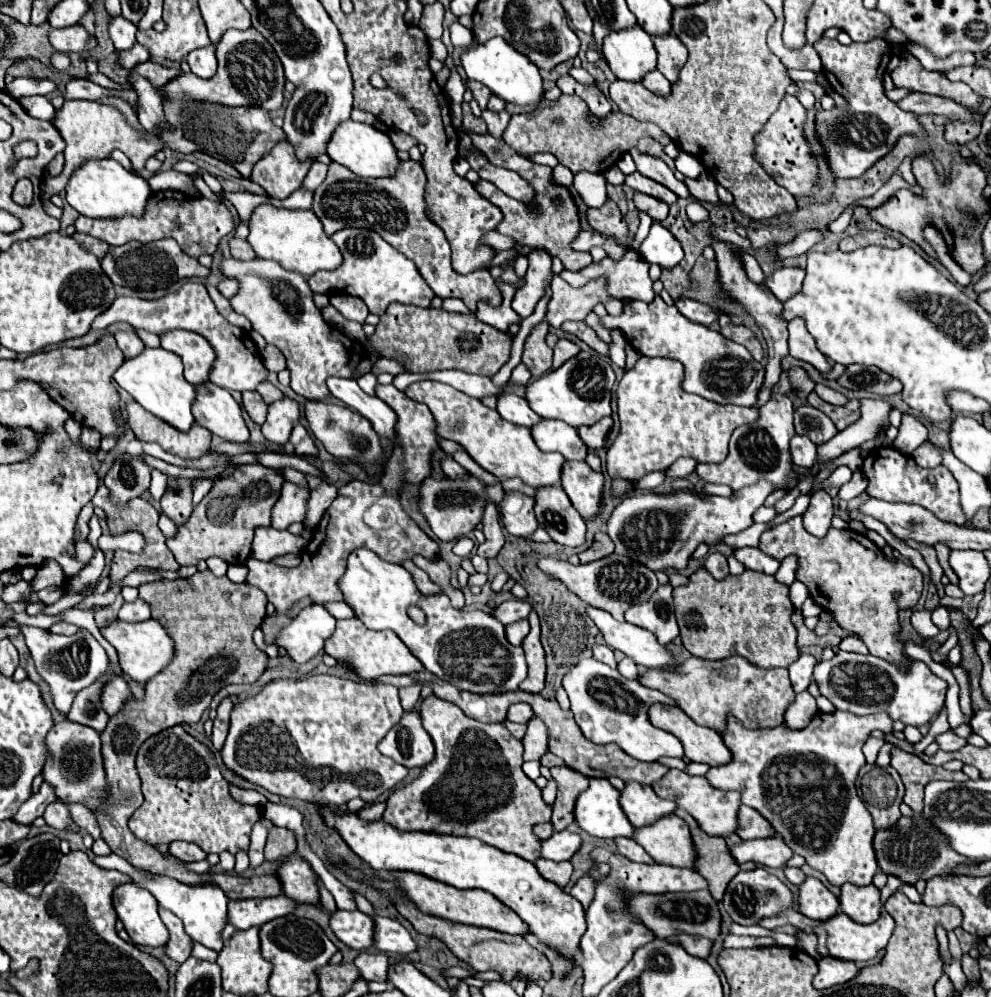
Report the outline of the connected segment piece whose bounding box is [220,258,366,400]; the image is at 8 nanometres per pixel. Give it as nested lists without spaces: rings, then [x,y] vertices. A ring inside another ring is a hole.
[[[226,258],[220,262],[220,272],[238,282],[238,292],[230,298],[232,308],[246,316],[252,322],[252,328],[286,356],[292,378],[290,388],[296,394],[308,400],[324,400],[330,396],[326,386],[328,376],[352,378],[356,362],[360,362],[366,352],[358,342],[352,342],[340,330],[324,322],[320,310],[312,302],[312,290],[302,274],[284,270],[284,266],[278,266],[276,262],[260,258],[250,262]]]

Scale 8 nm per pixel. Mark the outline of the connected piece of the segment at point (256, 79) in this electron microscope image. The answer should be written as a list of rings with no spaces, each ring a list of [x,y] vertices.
[[[254,28],[248,30],[228,30],[216,44],[218,70],[212,78],[198,78],[192,72],[174,78],[164,86],[164,94],[170,100],[190,98],[202,102],[218,102],[224,106],[260,106],[264,110],[278,110],[282,106],[284,92],[284,70],[282,62],[274,54],[272,46]]]

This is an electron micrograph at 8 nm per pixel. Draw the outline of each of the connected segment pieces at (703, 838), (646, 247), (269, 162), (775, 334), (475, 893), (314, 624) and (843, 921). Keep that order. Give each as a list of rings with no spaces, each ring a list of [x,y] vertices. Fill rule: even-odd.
[[[676,808],[674,814],[680,816],[690,826],[692,844],[694,844],[694,850],[696,850],[696,866],[694,866],[694,870],[700,876],[706,878],[712,898],[716,898],[716,902],[720,902],[730,878],[740,872],[738,864],[728,854],[724,838],[704,834],[704,830],[700,830],[696,826],[694,818],[688,812],[684,812],[682,808]]]
[[[654,222],[650,228],[648,238],[640,244],[638,252],[648,258],[650,264],[658,264],[664,270],[672,270],[684,258],[684,250],[680,242],[668,232],[660,222]]]
[[[280,140],[280,144],[276,144],[268,152],[268,156],[264,156],[260,162],[256,162],[256,166],[254,166],[252,174],[250,174],[250,180],[256,182],[258,186],[262,186],[268,192],[270,198],[284,200],[296,190],[296,186],[302,186],[302,180],[304,180],[304,176],[306,176],[312,162],[314,162],[314,158],[300,160],[296,156],[296,152],[294,152],[294,146],[290,142],[286,142],[286,140]]]
[[[712,240],[712,248],[716,252],[716,260],[718,260],[718,274],[720,274],[720,284],[722,284],[722,290],[726,294],[730,294],[736,302],[744,304],[748,308],[748,312],[756,318],[760,330],[768,344],[768,364],[766,364],[766,378],[764,378],[764,386],[760,388],[760,394],[758,394],[758,402],[756,402],[756,408],[764,406],[768,402],[768,396],[772,396],[772,388],[776,386],[776,382],[780,380],[780,374],[782,374],[782,358],[788,354],[788,324],[780,318],[780,310],[782,310],[782,302],[772,296],[768,290],[760,288],[758,284],[754,284],[748,276],[746,276],[746,270],[744,270],[744,264],[742,264],[742,258],[740,258],[740,250],[734,248],[732,244],[728,242],[722,242],[722,240]]]
[[[398,872],[398,878],[394,882],[426,914],[434,914],[434,916],[446,918],[450,922],[460,922],[460,924],[472,924],[472,926],[498,930],[498,932],[504,932],[504,934],[518,934],[518,936],[528,934],[528,926],[524,926],[524,922],[520,922],[520,918],[516,918],[516,912],[508,910],[496,898],[488,896],[488,892],[482,892],[482,890],[456,890],[452,886],[440,884],[436,880],[430,880],[430,878],[422,876],[422,874],[414,874],[414,872]]]
[[[312,604],[282,626],[274,644],[284,648],[294,662],[304,664],[324,650],[324,642],[332,636],[334,628],[336,618],[332,618],[320,604]]]
[[[882,908],[880,917],[872,924],[856,924],[852,922],[844,912],[838,912],[830,920],[810,928],[818,938],[818,956],[820,958],[838,958],[838,960],[850,960],[850,962],[868,962],[872,960],[890,940],[894,930],[894,918]]]

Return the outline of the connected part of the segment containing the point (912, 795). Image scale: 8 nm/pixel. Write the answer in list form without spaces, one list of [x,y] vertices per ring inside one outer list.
[[[894,748],[890,752],[892,760],[890,766],[900,774],[904,786],[906,786],[906,798],[904,802],[916,812],[920,814],[924,808],[924,786],[932,780],[968,780],[964,772],[948,772],[942,766],[930,766],[926,762],[922,762],[918,756],[902,752],[898,748]]]

